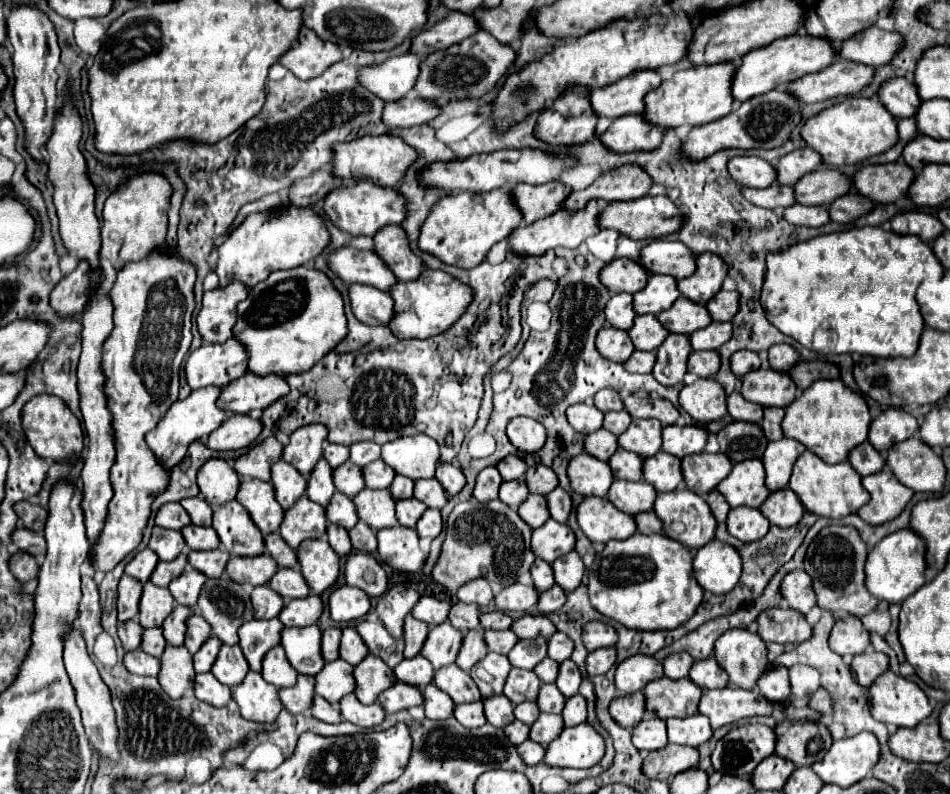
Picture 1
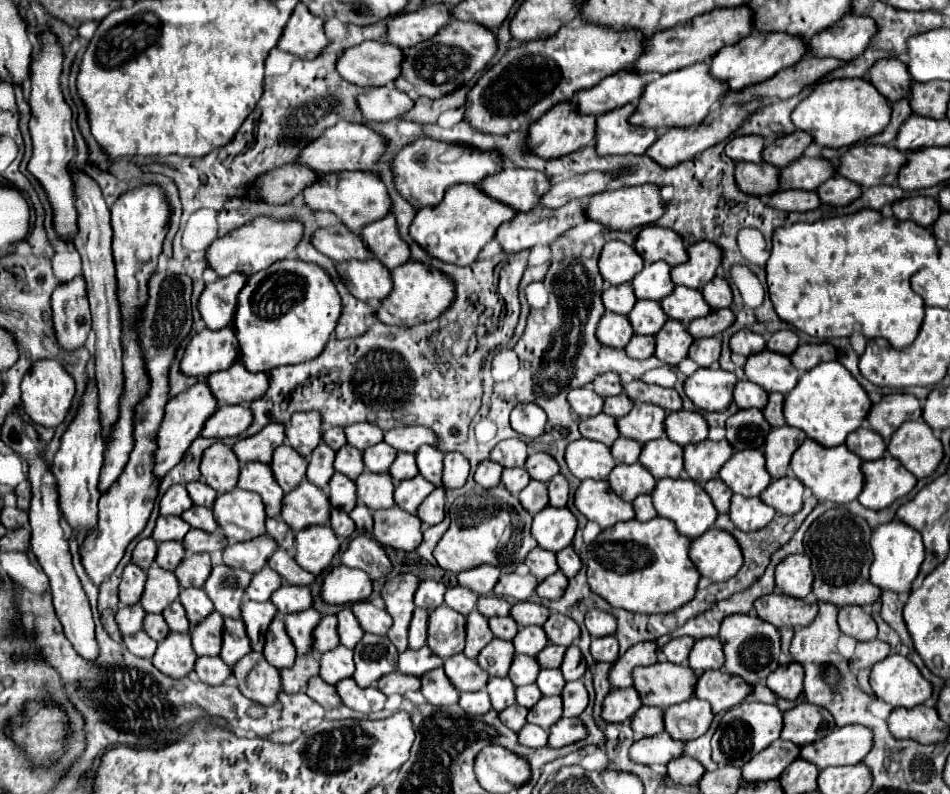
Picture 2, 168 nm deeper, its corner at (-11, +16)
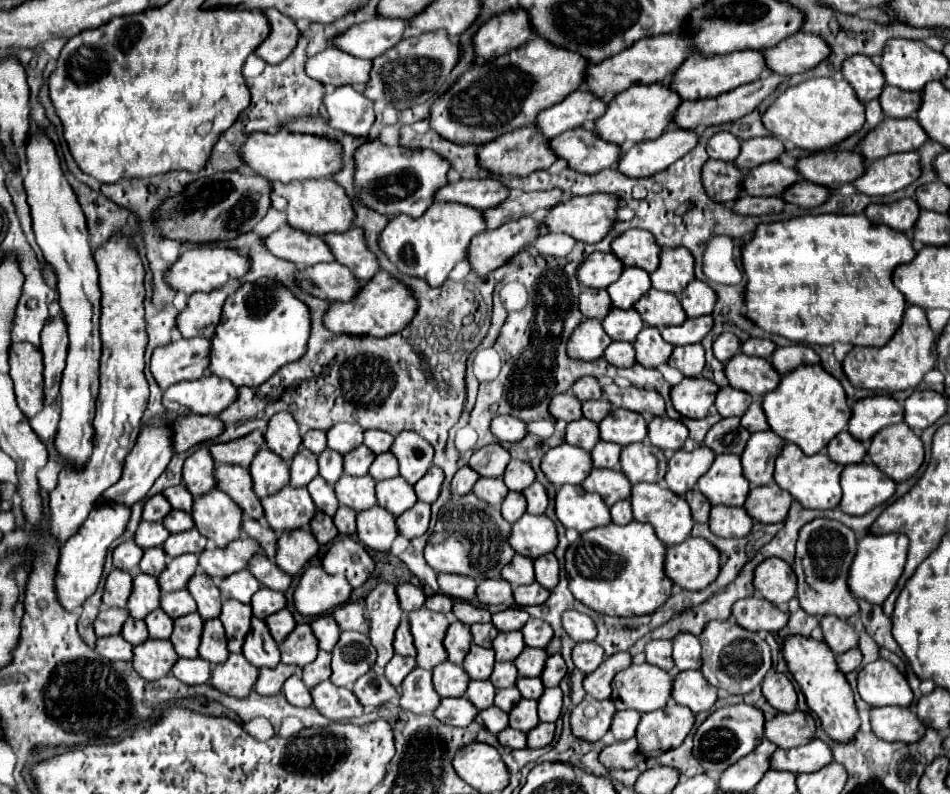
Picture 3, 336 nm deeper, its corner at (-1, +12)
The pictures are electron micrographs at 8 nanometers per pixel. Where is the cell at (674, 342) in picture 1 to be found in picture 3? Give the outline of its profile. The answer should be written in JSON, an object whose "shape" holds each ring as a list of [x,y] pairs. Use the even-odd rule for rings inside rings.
{"shape":[[[646,326],[636,342],[634,342],[634,348],[636,348],[636,362],[646,366],[646,368],[658,368],[662,364],[668,362],[674,346],[668,344],[660,330],[654,328],[654,326]]]}

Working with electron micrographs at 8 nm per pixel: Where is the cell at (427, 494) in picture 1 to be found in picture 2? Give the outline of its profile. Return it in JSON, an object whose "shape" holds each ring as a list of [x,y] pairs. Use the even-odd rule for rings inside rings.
{"shape":[[[424,444],[422,448],[418,448],[418,452],[414,456],[416,456],[416,464],[418,464],[420,474],[428,482],[438,486],[440,478],[442,478],[442,458],[444,458],[444,454],[436,446]]]}

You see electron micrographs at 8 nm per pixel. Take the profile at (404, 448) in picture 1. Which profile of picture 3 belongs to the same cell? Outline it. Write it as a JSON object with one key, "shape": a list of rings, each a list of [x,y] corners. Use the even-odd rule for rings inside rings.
{"shape":[[[366,430],[364,432],[364,444],[376,454],[388,452],[392,448],[392,442],[394,442],[394,436],[388,432],[380,432],[380,430]],[[382,446],[386,446],[386,448],[382,448]]]}

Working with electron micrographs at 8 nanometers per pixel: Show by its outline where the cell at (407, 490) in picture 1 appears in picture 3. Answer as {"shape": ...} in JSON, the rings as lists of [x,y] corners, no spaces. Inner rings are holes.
{"shape":[[[392,452],[378,454],[376,460],[370,466],[370,476],[374,480],[386,480],[386,478],[392,478],[392,476],[398,476],[398,474],[400,474],[398,460],[396,460],[396,456]]]}

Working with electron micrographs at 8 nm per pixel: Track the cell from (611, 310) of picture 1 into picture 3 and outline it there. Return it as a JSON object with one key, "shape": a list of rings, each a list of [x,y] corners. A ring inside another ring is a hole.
{"shape":[[[582,290],[580,294],[580,310],[586,318],[604,320],[612,310],[612,300],[606,290]]]}

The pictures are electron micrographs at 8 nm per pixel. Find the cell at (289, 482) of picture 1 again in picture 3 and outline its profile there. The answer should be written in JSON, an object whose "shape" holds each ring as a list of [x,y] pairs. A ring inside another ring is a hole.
{"shape":[[[262,446],[250,464],[250,474],[254,492],[260,498],[266,498],[280,492],[290,482],[290,464]]]}

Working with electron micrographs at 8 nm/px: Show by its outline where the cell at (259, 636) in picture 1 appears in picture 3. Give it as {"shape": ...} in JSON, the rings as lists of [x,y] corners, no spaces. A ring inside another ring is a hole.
{"shape":[[[224,600],[220,620],[226,628],[230,652],[242,650],[244,636],[250,630],[250,618],[252,618],[252,608],[248,604],[240,604],[238,600]]]}

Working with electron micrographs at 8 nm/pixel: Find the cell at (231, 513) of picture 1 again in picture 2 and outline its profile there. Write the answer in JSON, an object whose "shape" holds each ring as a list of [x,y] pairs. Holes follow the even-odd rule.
{"shape":[[[234,488],[230,492],[218,494],[212,512],[220,530],[230,540],[246,542],[266,532],[262,500],[258,500],[258,494],[254,492],[242,492],[242,488]]]}

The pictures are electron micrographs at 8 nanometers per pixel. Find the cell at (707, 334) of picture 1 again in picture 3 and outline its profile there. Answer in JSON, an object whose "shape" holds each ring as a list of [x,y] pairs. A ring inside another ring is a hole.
{"shape":[[[700,316],[700,318],[688,318],[680,326],[666,326],[662,330],[662,338],[674,346],[684,346],[684,344],[696,344],[700,342],[714,326],[712,316]]]}

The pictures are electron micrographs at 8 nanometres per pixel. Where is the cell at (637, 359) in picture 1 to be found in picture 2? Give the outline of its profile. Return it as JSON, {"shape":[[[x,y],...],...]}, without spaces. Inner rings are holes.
{"shape":[[[634,334],[630,338],[630,342],[626,344],[624,348],[628,352],[630,358],[636,358],[636,360],[644,360],[644,358],[650,358],[654,354],[654,336],[640,336],[640,334]]]}

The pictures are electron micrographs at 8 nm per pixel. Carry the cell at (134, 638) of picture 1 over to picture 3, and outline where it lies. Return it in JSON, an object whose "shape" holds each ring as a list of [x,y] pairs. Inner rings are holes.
{"shape":[[[102,608],[96,622],[94,622],[94,630],[96,636],[114,636],[122,632],[122,626],[128,618],[128,610],[126,608]]]}

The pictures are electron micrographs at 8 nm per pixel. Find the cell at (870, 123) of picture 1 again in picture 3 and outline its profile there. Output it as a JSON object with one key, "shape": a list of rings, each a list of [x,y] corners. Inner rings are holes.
{"shape":[[[812,78],[780,94],[776,102],[764,112],[762,122],[772,136],[790,142],[798,148],[820,152],[840,144],[848,136],[858,132],[864,126],[866,116],[864,116],[864,104],[858,100],[856,92],[846,80]]]}

